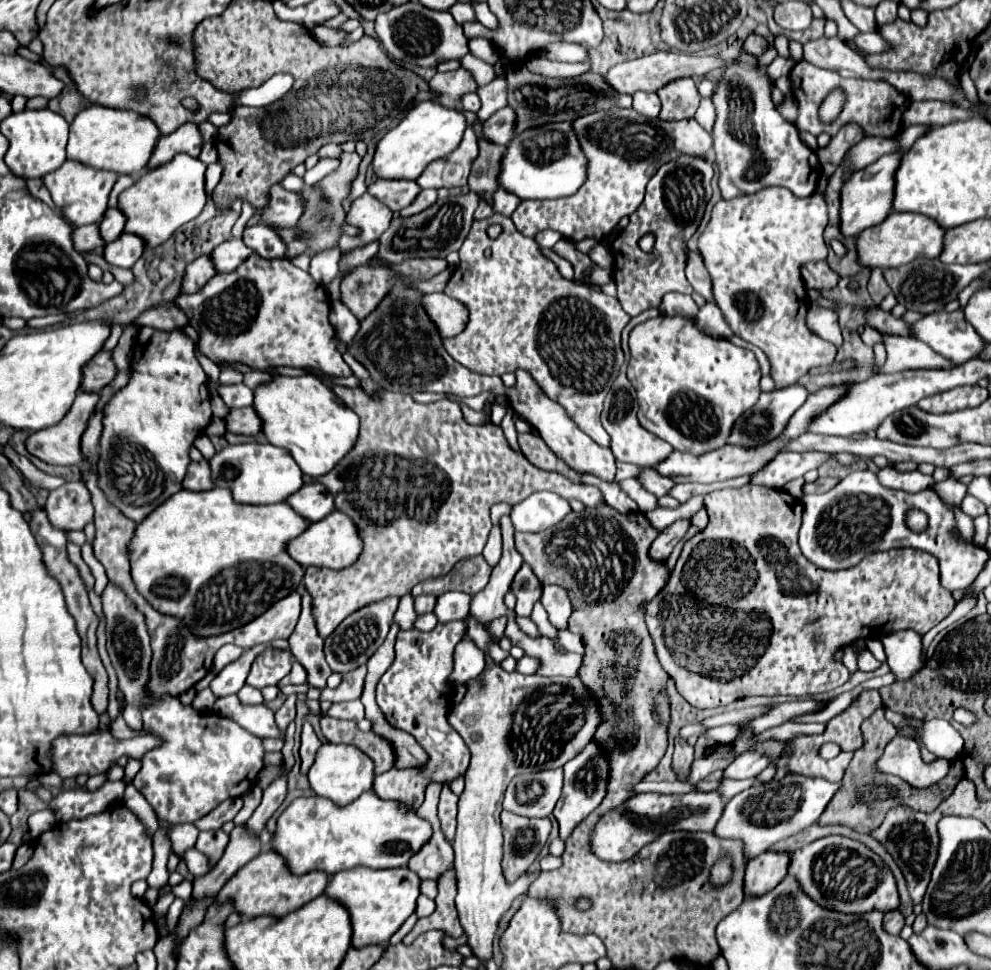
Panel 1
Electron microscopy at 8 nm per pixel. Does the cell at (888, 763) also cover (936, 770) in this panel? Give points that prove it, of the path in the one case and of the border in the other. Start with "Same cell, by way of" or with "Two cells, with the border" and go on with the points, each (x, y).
Same cell, by way of (912, 768)

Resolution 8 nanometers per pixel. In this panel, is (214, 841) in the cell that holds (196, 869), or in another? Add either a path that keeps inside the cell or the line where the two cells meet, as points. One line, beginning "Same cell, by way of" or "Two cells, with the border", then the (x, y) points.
Two cells, with the border (195, 847), (197, 850), (199, 850), (199, 852), (202, 852), (205, 856), (207, 856), (211, 868)

